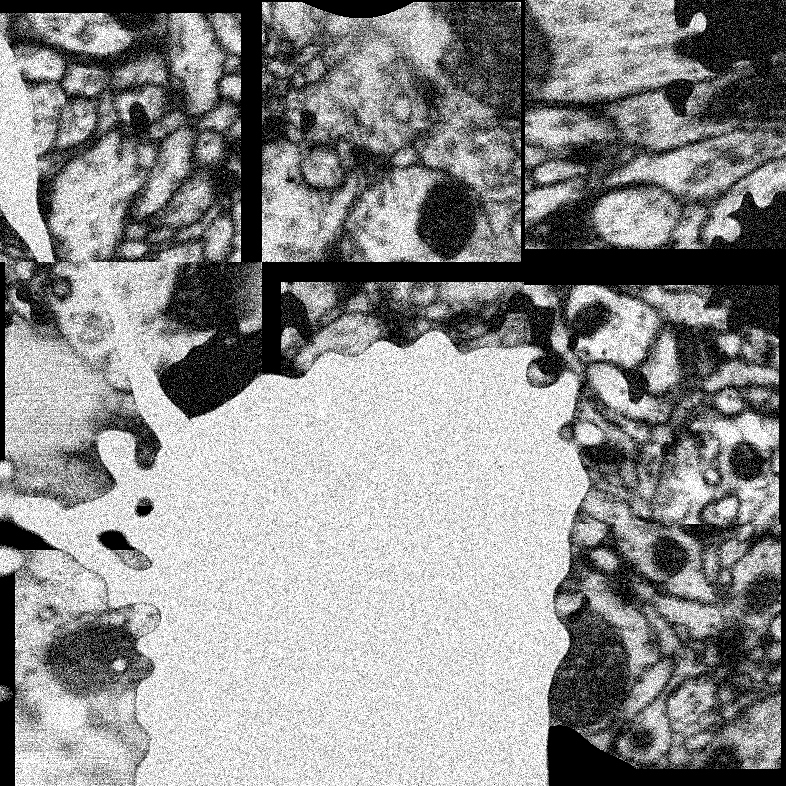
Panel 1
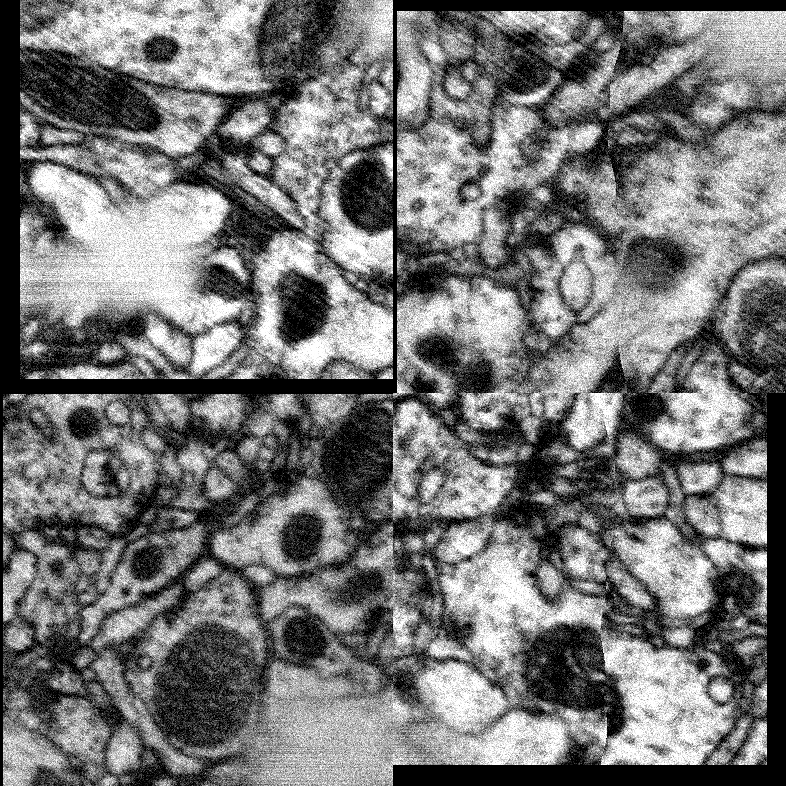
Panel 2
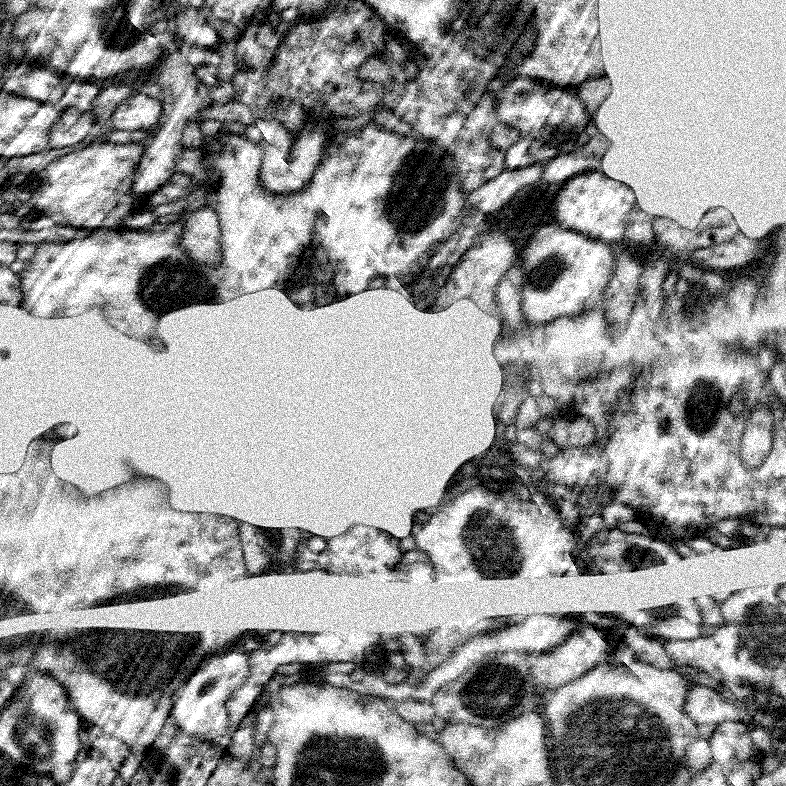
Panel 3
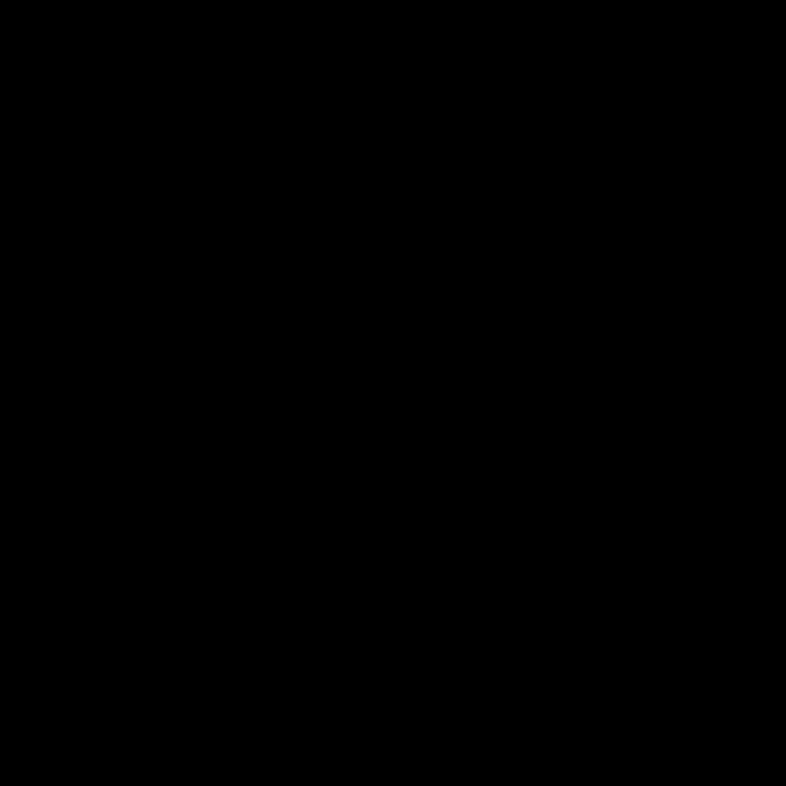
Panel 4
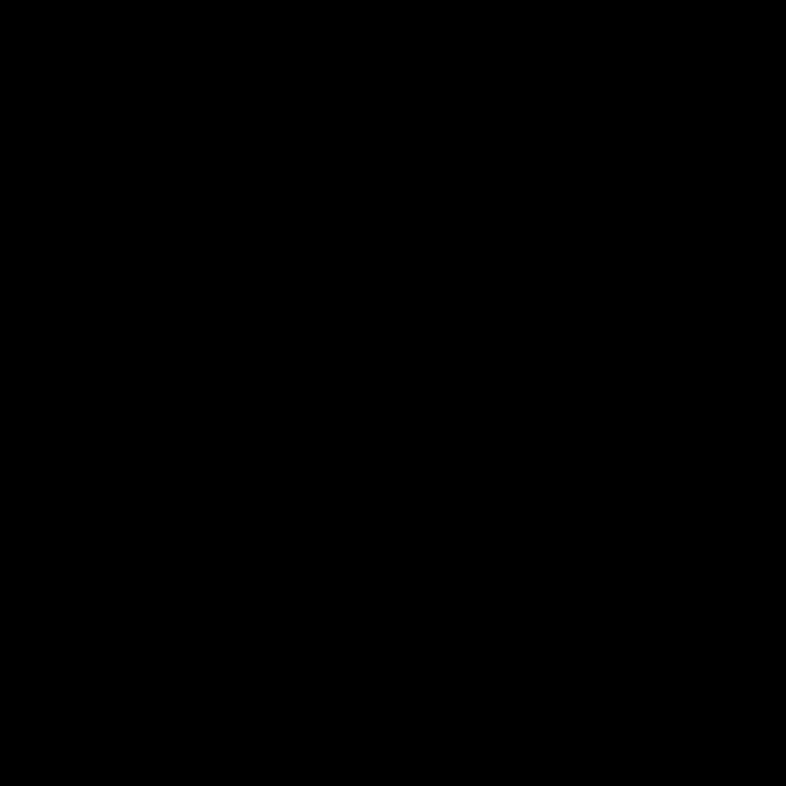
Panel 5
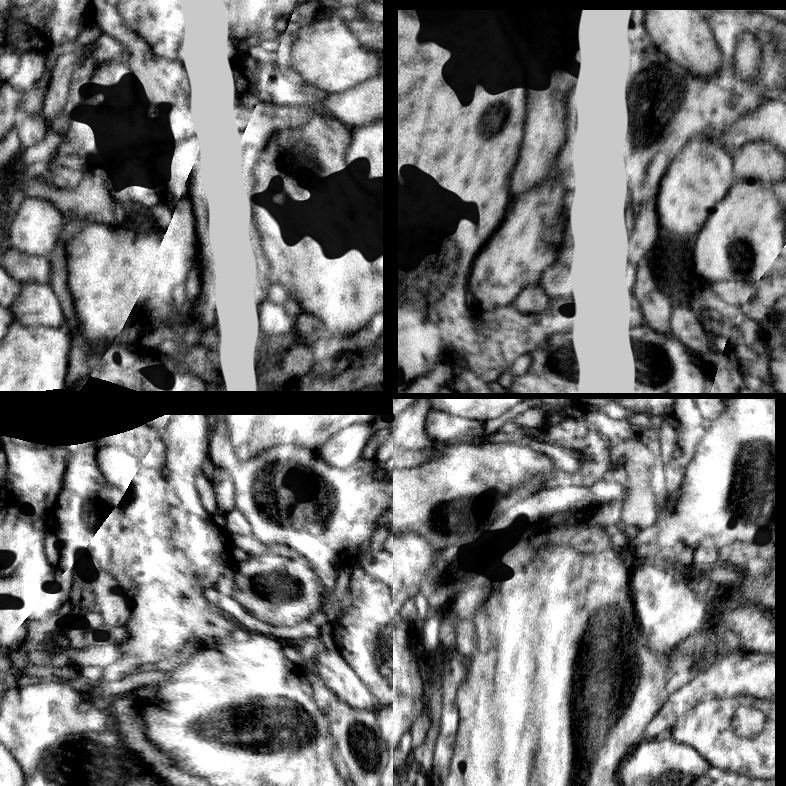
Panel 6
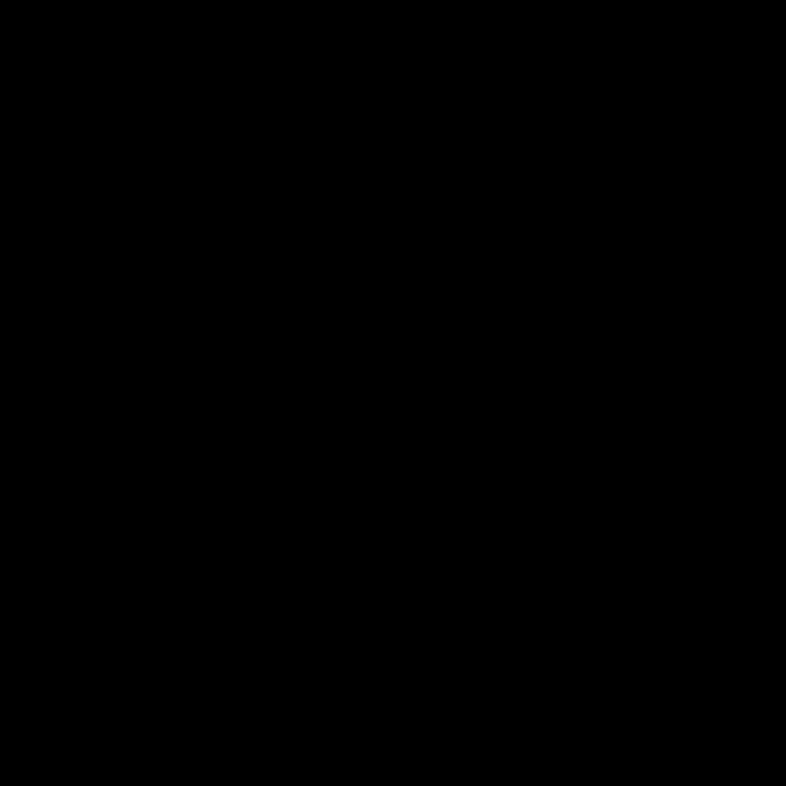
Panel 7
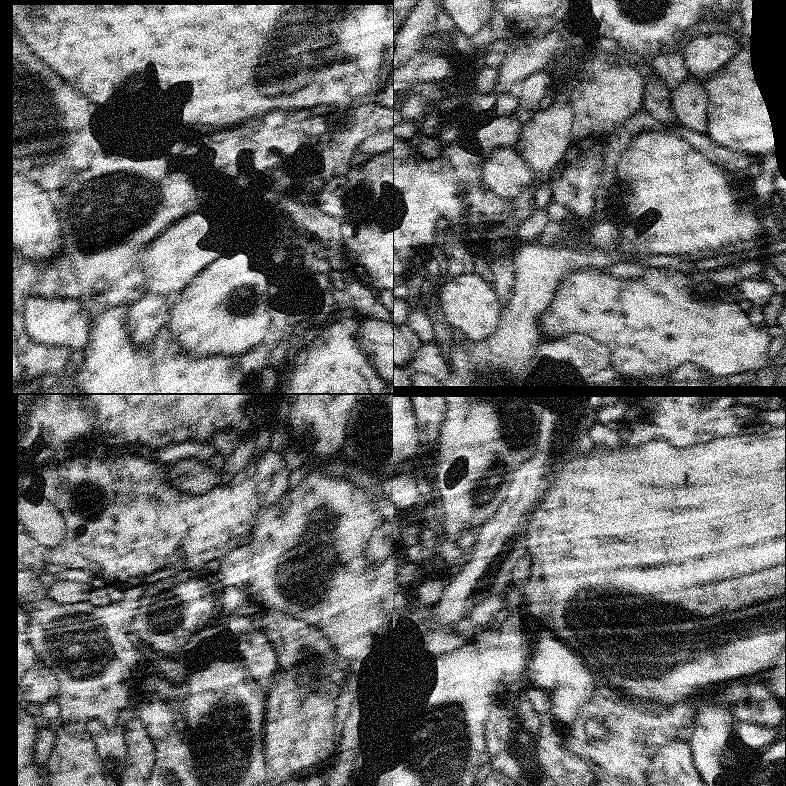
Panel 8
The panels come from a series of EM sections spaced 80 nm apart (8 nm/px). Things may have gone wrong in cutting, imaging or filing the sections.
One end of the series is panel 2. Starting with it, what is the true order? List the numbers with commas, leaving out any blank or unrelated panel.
2, 1, 3, 6, 8

